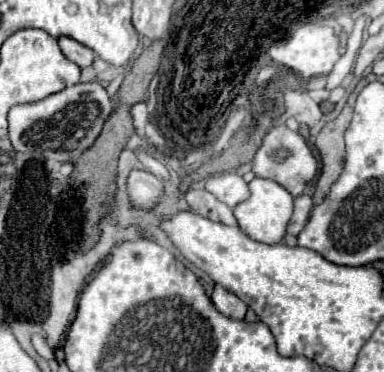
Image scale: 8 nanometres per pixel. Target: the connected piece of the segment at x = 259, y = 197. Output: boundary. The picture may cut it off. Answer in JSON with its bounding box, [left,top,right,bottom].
[233,177,295,245]

